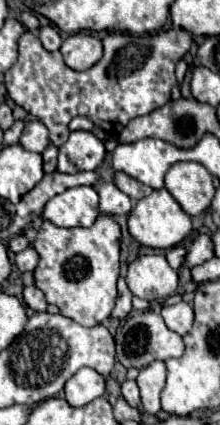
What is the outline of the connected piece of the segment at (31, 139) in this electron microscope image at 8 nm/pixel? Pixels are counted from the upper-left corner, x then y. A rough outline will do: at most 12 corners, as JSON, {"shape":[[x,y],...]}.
{"shape":[[29,120],[19,144],[43,152],[51,144],[43,122]]}

